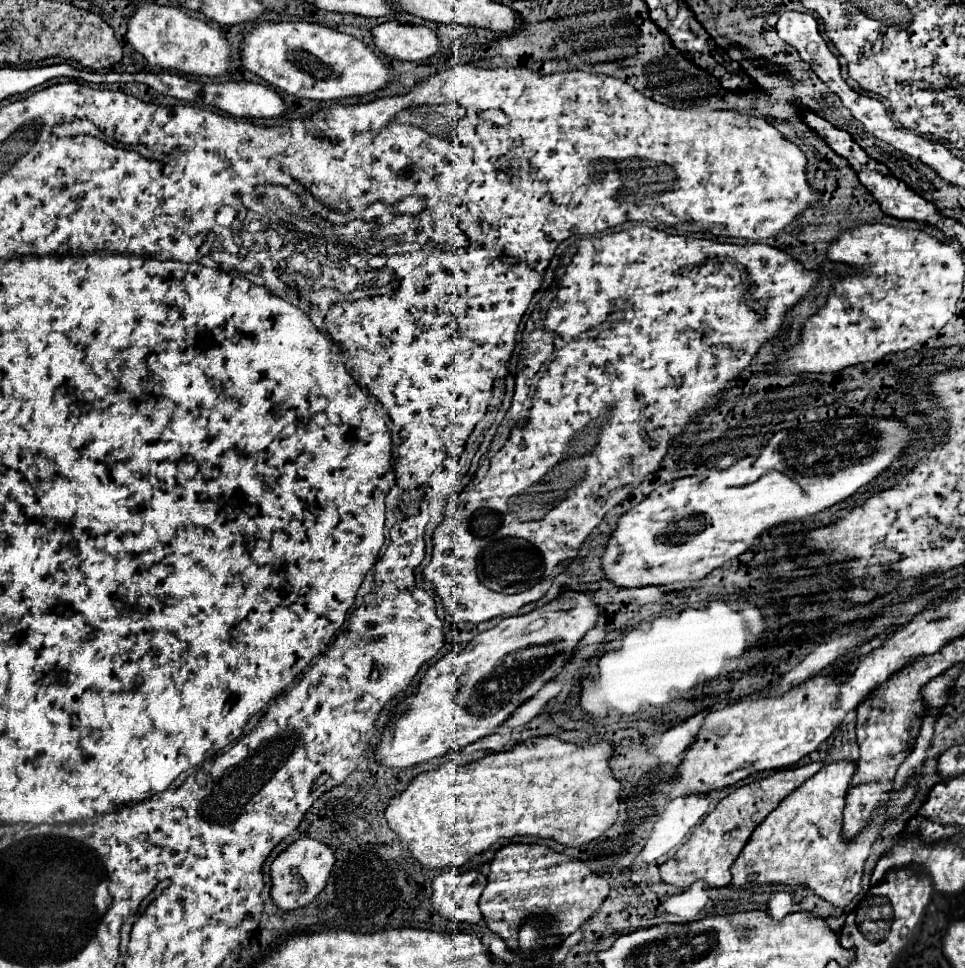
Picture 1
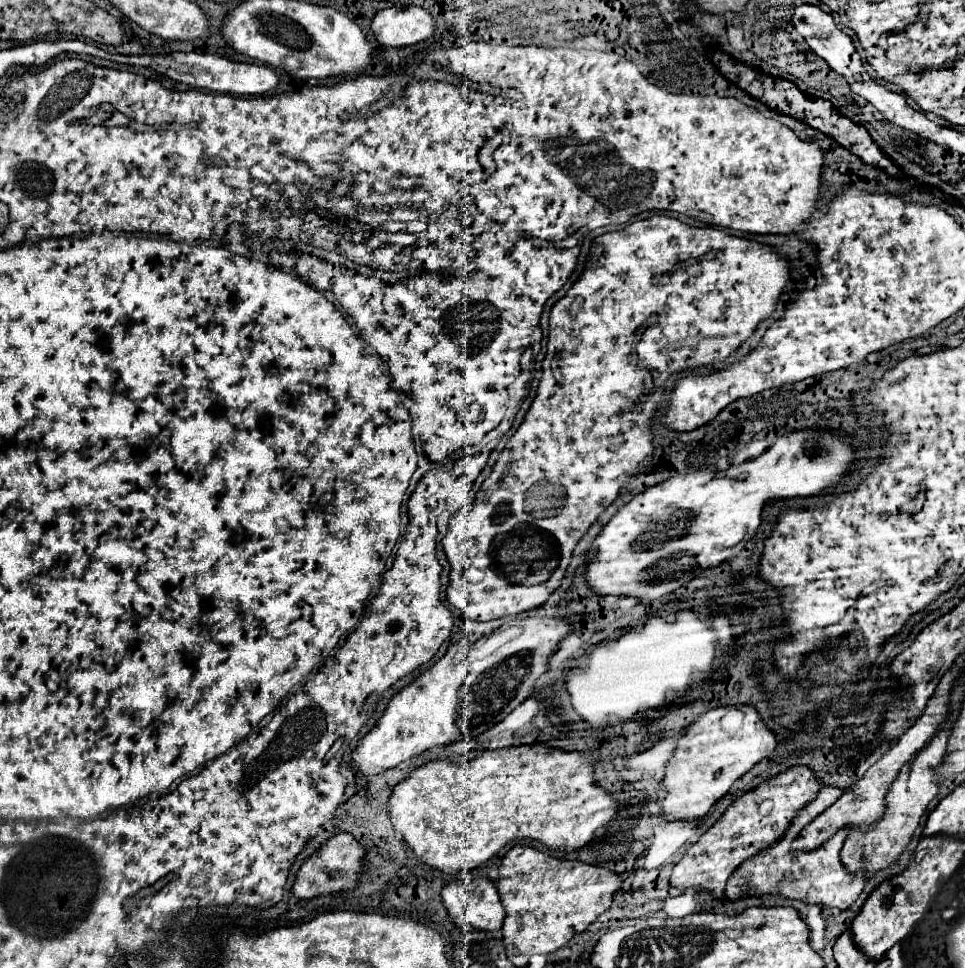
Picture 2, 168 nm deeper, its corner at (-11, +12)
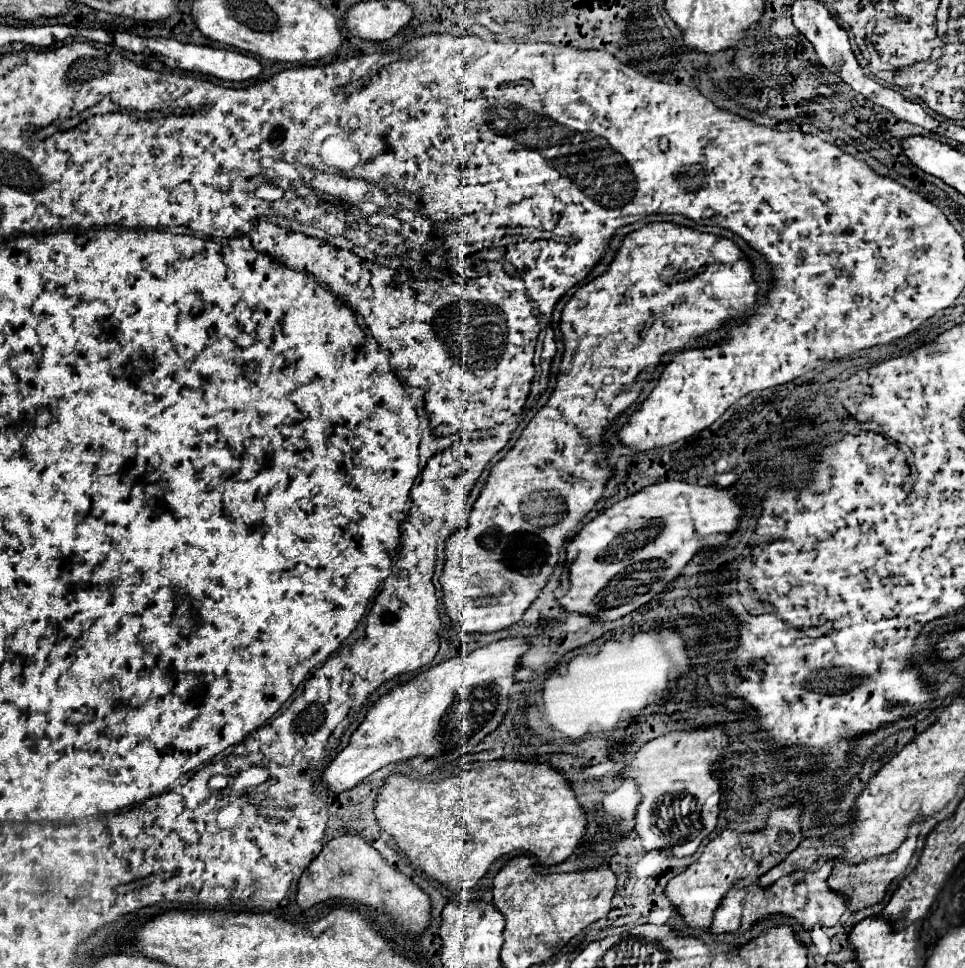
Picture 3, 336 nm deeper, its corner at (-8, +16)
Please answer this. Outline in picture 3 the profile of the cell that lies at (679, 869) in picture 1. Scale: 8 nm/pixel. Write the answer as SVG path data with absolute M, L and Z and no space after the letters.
M788 806L774 810L768 818L768 826L762 832L740 834L734 830L724 830L718 838L710 840L692 866L688 866L682 874L674 876L666 886L666 896L676 906L678 914L684 918L686 926L696 930L708 930L714 910L720 900L728 894L728 890L740 882L740 886L754 884L760 876L764 876L772 866L780 864L788 852L796 850L802 832L800 832L800 810L802 806Z

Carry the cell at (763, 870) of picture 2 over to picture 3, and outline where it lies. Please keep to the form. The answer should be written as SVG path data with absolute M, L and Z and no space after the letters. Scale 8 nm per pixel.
M828 860L818 872L792 872L784 878L780 878L772 888L760 888L758 882L754 882L748 888L734 886L728 896L720 902L710 932L712 934L732 934L732 932L748 932L758 920L782 914L788 918L794 918L798 924L802 924L806 930L812 930L814 926L838 926L840 916L846 912L844 898L836 896L826 884L834 862Z

